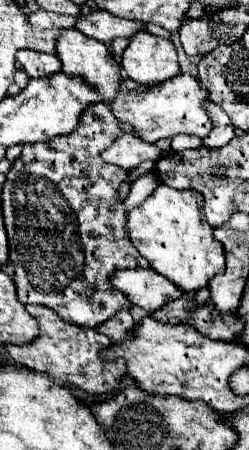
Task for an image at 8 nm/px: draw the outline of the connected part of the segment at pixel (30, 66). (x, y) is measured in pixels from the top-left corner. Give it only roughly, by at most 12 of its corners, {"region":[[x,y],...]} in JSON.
{"region":[[19,50],[17,60],[31,78],[61,70],[53,54]]}

